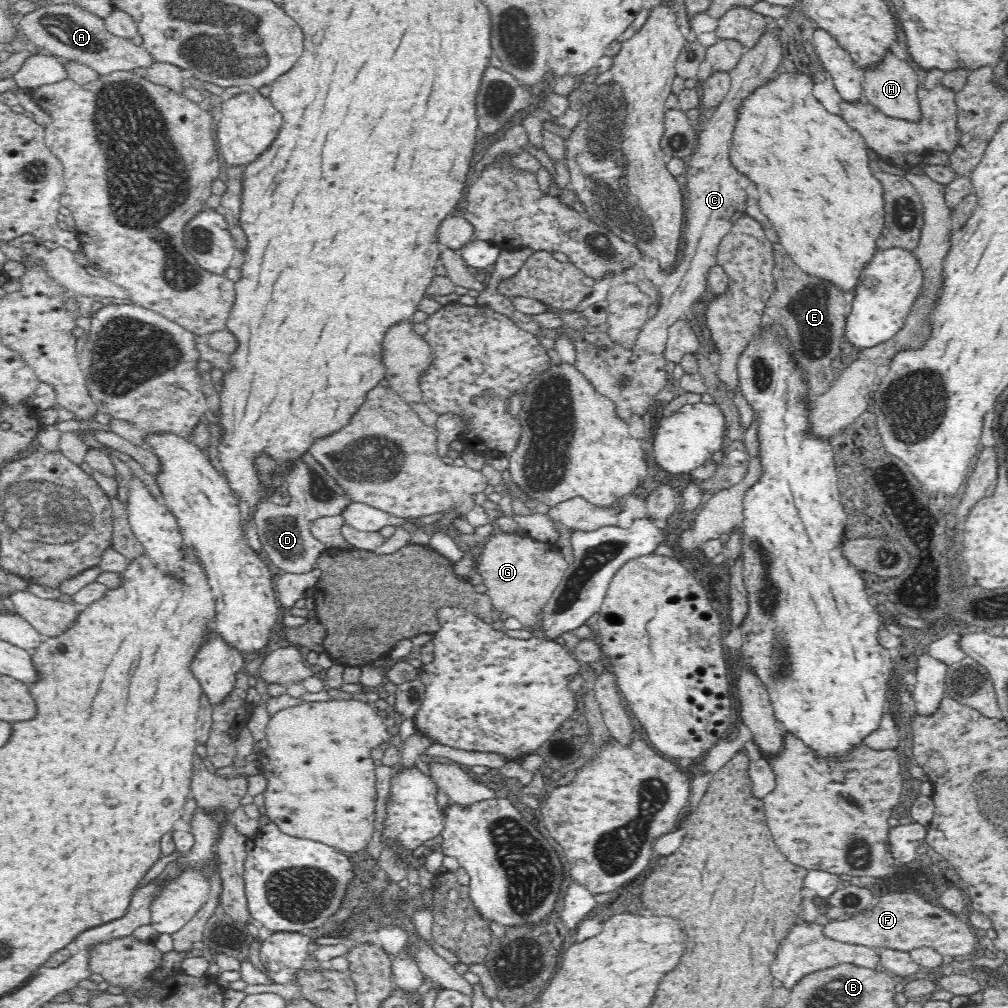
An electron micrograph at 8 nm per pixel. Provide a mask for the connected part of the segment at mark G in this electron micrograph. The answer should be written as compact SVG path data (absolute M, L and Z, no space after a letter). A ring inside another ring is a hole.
M509 532L490 534L488 541L481 546L478 558L478 575L487 588L485 594L490 597L492 606L511 618L516 618L526 629L536 627L543 608L552 597L569 568L568 562L558 547L549 542L540 542L528 534L518 535Z

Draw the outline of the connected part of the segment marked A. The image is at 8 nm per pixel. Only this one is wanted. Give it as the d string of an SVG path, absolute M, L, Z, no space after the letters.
M62 3L44 8L40 13L33 11L18 20L26 41L34 50L48 50L54 57L78 61L94 69L99 75L116 73L118 70L148 68L154 59L140 45L129 39L112 34L105 25L105 19L91 13L77 4Z

